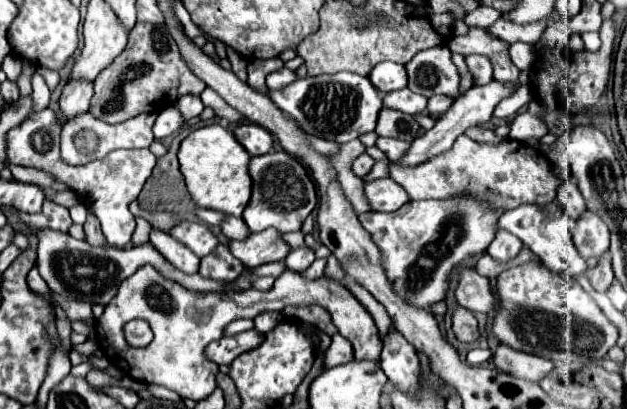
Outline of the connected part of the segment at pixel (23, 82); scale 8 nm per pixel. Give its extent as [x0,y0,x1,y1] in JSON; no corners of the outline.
[16,59,36,97]

